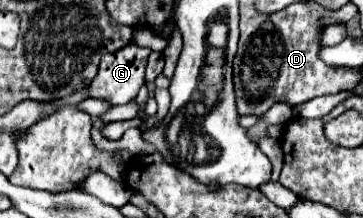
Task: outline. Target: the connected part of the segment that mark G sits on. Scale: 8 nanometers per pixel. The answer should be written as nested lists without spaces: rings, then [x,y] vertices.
[[[136,43],[116,53],[104,53],[100,71],[88,87],[88,97],[108,101],[110,105],[126,105],[136,99],[140,87],[146,83],[144,69],[150,53],[152,49]]]

